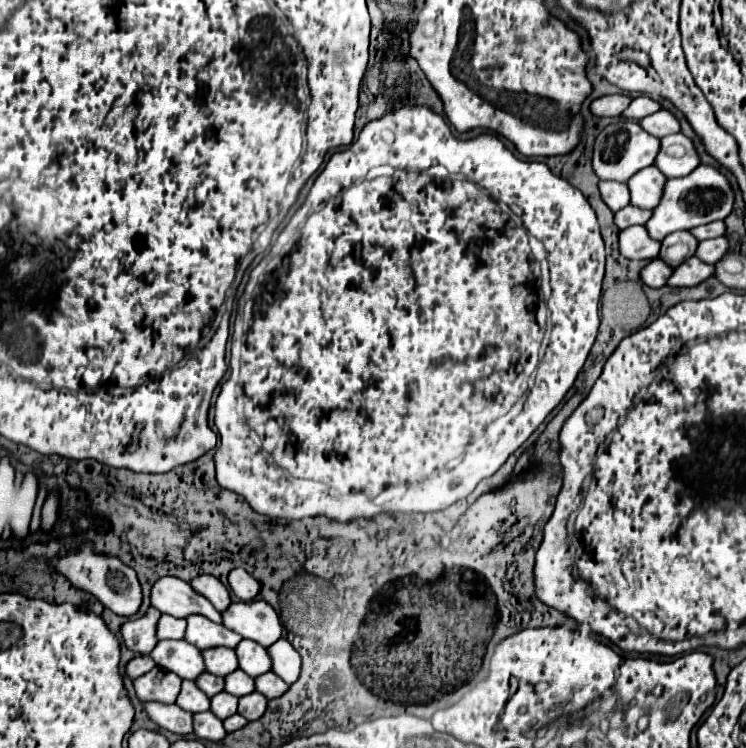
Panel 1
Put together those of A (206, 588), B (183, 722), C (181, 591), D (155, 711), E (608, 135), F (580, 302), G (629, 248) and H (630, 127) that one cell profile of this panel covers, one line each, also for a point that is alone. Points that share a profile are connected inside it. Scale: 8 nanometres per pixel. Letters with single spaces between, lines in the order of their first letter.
A
B D
C
E H
F
G

